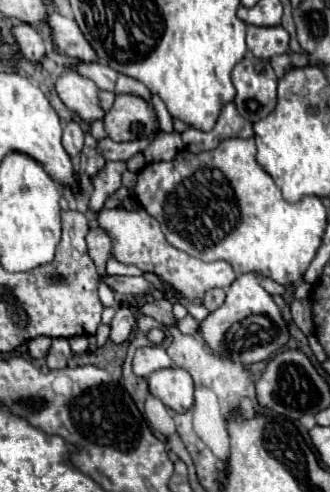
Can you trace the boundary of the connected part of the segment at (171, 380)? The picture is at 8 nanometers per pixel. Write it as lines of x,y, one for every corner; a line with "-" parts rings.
180,367
154,371
148,377
148,385
150,385
150,393
176,413
188,411
194,403
192,375

